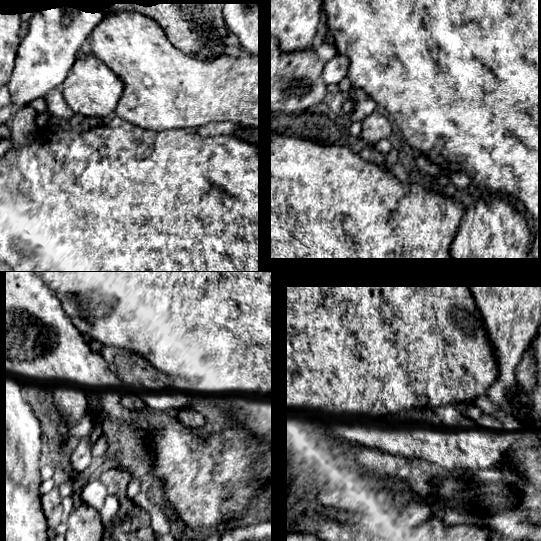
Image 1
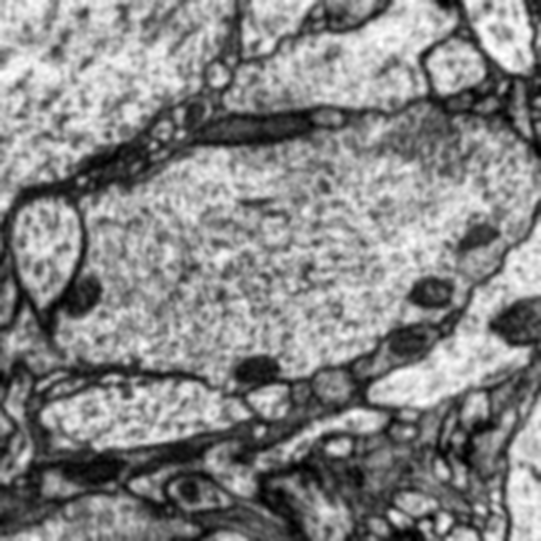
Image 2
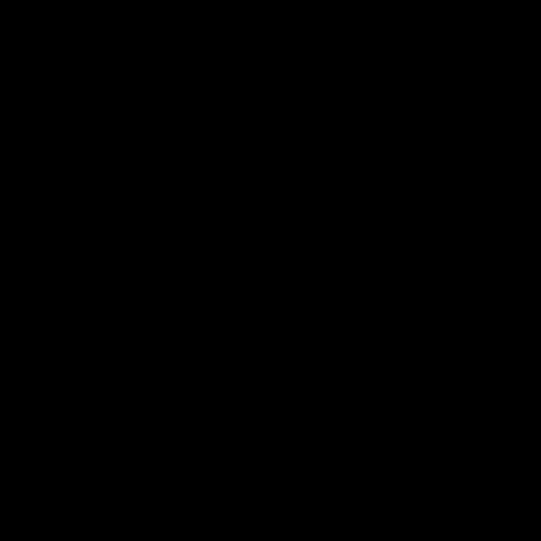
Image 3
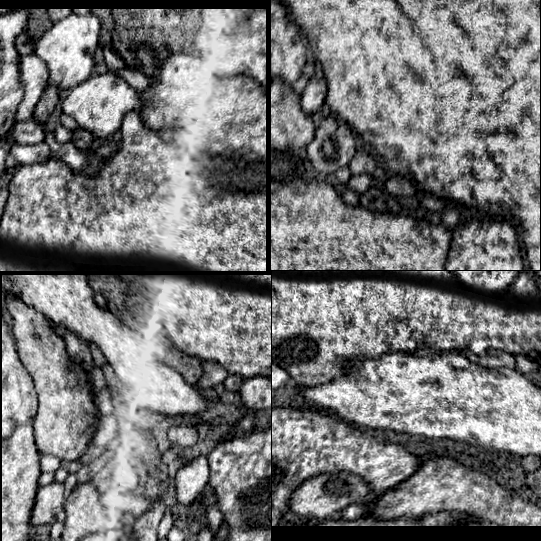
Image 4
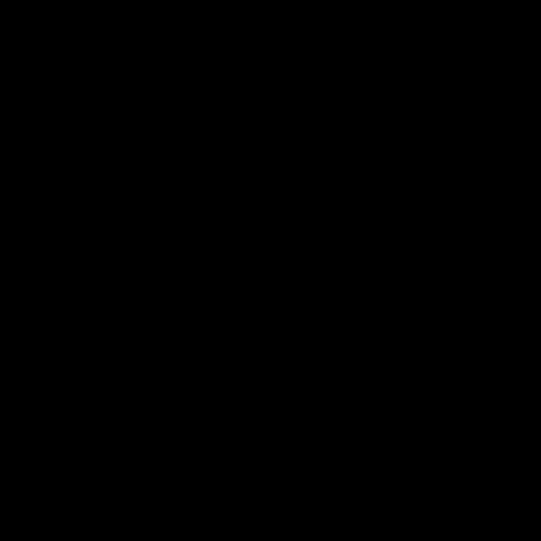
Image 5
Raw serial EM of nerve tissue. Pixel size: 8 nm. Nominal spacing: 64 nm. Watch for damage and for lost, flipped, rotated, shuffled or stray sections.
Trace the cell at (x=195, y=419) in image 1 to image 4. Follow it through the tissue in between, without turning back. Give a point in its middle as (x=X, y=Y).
(x=186, y=435)

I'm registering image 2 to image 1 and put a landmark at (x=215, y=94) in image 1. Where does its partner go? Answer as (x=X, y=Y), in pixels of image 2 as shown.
(x=324, y=72)

